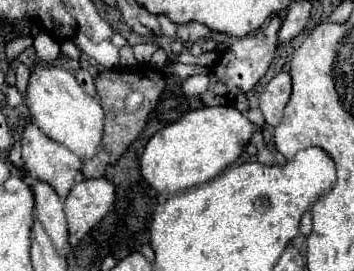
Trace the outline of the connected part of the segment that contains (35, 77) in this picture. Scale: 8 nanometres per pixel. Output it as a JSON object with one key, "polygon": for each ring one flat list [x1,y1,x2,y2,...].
{"polygon":[[38,62,30,72,24,104,28,106,34,122,46,136,60,142,82,160,92,158,96,154,96,148,102,138,104,112,98,98,86,94,72,76,72,72,60,66,52,66,48,62]]}

